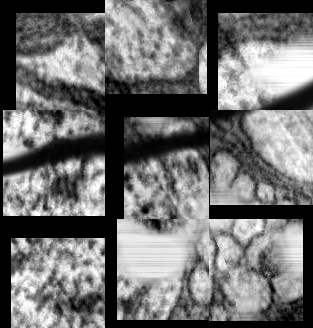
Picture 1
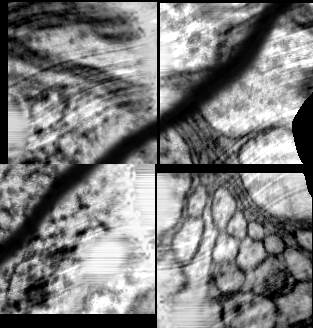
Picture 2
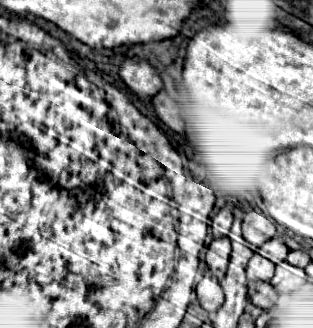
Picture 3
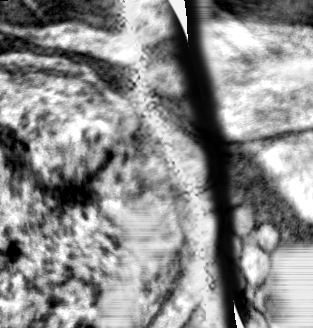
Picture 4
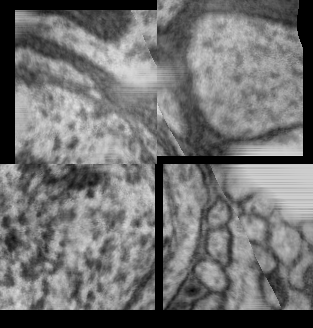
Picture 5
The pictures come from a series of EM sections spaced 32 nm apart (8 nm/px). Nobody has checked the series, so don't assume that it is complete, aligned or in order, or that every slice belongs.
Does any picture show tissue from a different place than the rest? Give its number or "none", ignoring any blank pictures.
none

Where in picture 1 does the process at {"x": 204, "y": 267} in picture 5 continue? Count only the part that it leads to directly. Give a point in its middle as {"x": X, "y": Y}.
{"x": 202, "y": 284}

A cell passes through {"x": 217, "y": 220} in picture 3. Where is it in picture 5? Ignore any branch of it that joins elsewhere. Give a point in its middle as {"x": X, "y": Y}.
{"x": 220, "y": 215}

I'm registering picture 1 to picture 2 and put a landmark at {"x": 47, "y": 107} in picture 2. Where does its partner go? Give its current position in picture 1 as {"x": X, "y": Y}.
{"x": 38, "y": 118}

